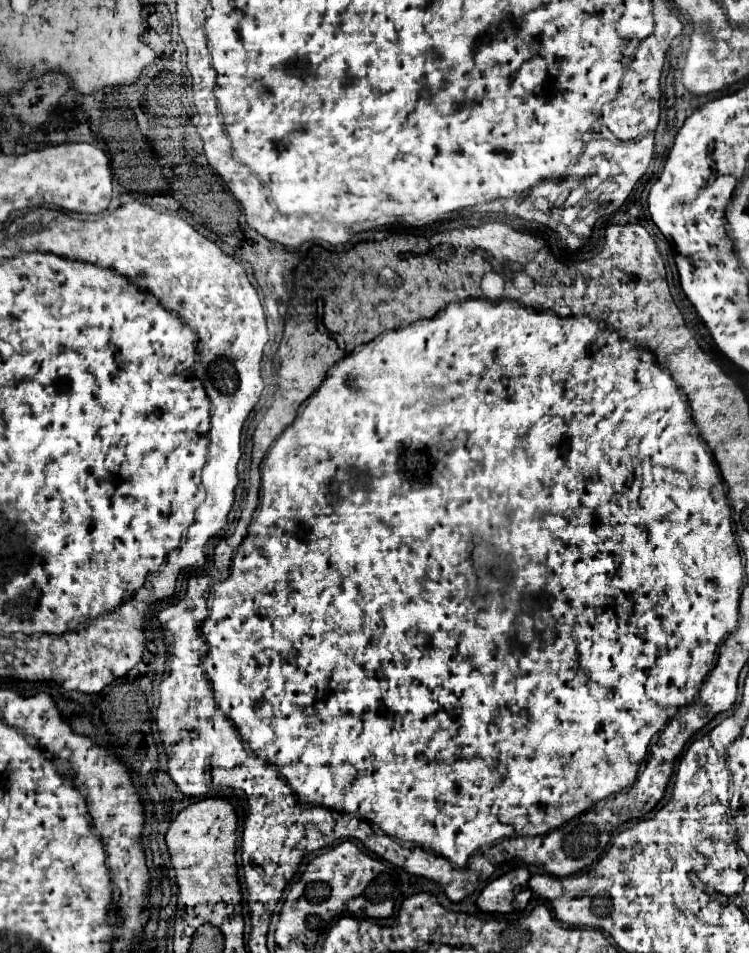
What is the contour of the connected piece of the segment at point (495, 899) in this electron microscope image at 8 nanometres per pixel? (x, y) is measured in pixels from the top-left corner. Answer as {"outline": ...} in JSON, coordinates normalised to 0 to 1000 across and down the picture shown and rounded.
{"outline":[[[689,911],[662,923],[657,923],[638,940],[636,951],[644,957],[689,957],[700,955],[710,936],[705,934],[708,915],[702,911]]]}

